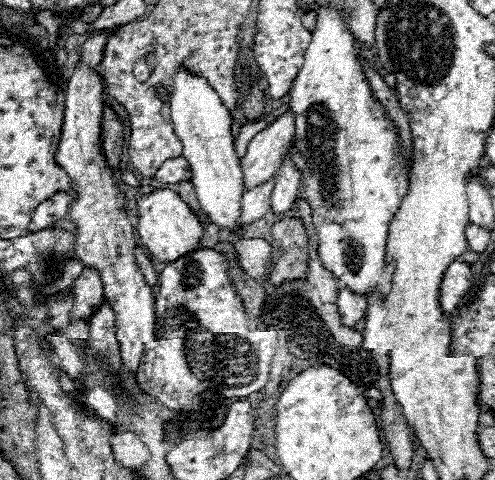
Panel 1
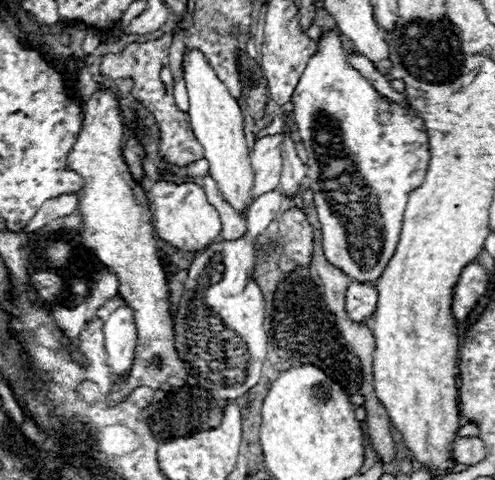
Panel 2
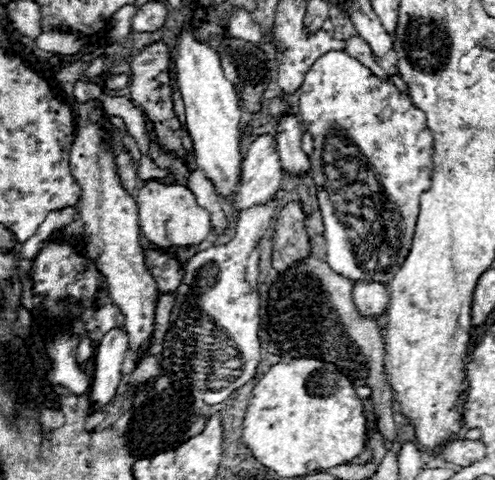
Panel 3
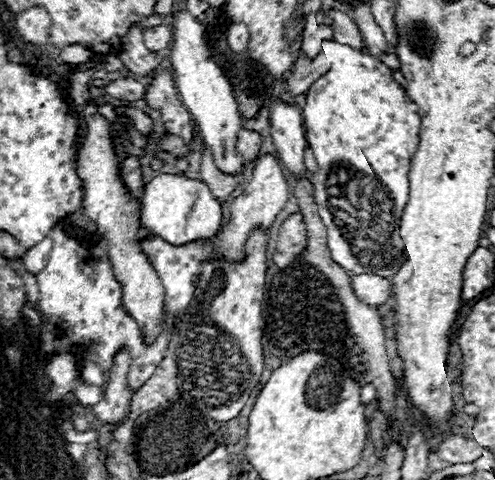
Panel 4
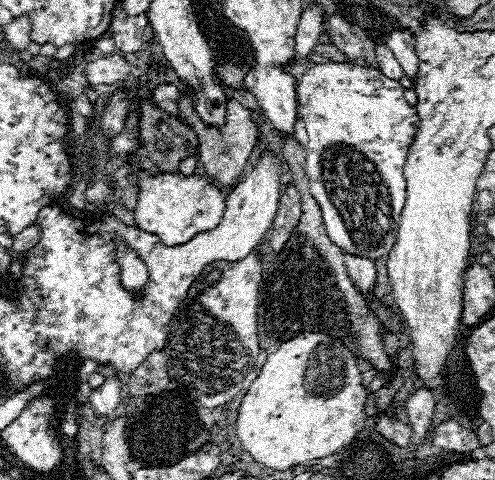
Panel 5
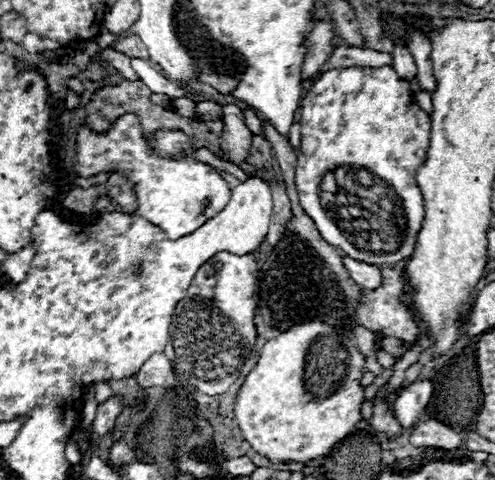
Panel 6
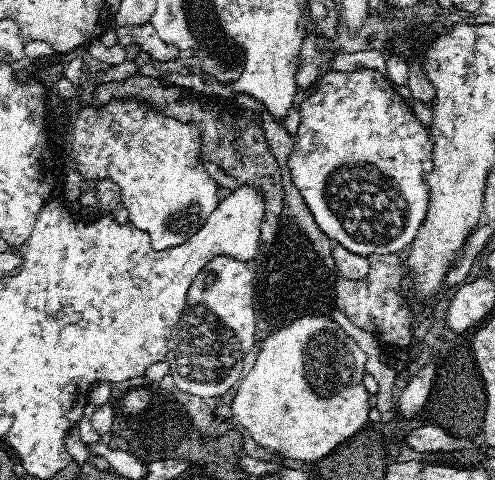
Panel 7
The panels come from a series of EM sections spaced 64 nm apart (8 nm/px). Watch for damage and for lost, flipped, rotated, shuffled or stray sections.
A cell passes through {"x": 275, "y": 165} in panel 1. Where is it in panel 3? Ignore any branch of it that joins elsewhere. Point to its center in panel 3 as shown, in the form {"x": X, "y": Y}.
{"x": 262, "y": 169}

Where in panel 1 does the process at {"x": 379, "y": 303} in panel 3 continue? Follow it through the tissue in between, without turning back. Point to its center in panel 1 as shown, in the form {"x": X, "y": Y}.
{"x": 351, "y": 308}

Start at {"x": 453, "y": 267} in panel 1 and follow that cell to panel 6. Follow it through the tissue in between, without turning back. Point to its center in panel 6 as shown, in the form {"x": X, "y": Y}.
{"x": 494, "y": 303}

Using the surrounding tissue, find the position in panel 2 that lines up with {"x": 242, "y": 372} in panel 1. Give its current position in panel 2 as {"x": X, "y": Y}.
{"x": 235, "y": 371}

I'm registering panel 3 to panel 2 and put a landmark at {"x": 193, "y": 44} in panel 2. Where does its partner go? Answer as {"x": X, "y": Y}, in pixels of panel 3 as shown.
{"x": 196, "y": 44}

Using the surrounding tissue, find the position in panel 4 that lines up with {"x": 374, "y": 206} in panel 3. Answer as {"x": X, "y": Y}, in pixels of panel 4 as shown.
{"x": 375, "y": 219}

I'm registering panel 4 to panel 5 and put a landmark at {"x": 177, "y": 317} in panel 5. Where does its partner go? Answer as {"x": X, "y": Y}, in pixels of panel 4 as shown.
{"x": 186, "y": 330}

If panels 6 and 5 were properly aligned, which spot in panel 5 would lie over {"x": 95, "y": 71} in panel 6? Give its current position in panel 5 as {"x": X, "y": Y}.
{"x": 102, "y": 71}

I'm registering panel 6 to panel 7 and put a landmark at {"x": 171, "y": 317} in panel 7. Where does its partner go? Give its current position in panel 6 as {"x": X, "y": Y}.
{"x": 172, "y": 309}

